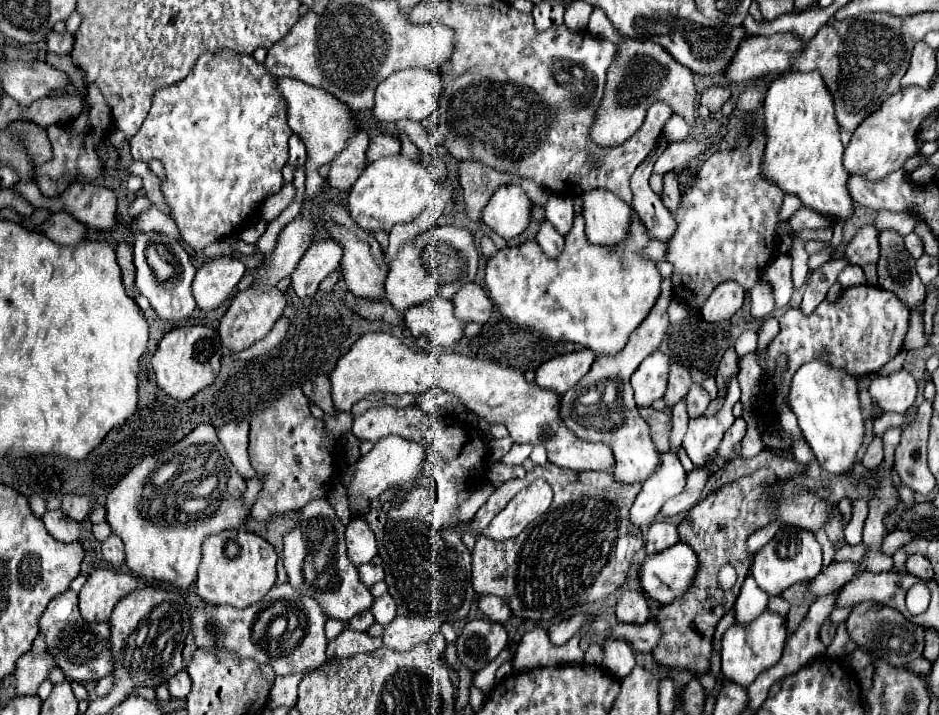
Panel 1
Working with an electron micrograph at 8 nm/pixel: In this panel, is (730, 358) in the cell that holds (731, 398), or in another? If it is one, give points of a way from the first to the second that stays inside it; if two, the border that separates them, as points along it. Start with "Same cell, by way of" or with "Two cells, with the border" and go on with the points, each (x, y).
Two cells, with the border (724, 399), (726, 397), (729, 381), (731, 380), (731, 377), (737, 372), (737, 369), (739, 367)

